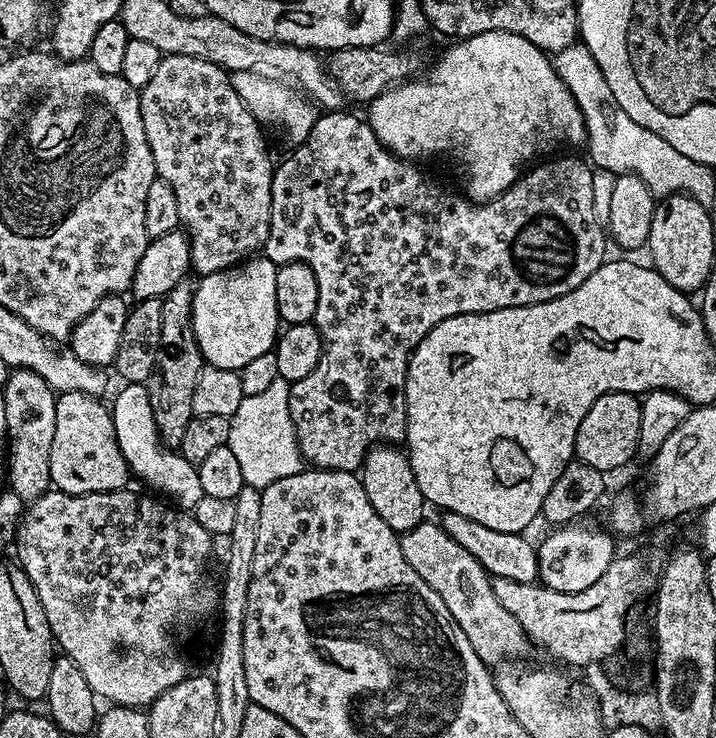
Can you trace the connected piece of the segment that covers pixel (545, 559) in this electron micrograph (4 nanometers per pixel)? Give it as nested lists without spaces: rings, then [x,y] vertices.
[[[573,522],[562,524],[551,529],[552,533],[536,548],[538,558],[538,580],[545,588],[552,588],[556,592],[574,594],[594,586],[606,570],[610,570],[612,561],[618,555],[617,541],[607,527],[599,528],[596,524],[588,522]]]

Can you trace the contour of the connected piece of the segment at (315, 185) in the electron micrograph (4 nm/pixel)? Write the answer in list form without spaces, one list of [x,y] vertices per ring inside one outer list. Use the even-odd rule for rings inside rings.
[[[328,110],[321,113],[311,128],[310,134],[301,144],[295,145],[292,154],[275,165],[272,173],[272,209],[270,210],[270,234],[262,249],[263,255],[276,265],[302,262],[314,270],[318,278],[318,310],[314,321],[322,338],[322,358],[306,378],[291,381],[289,390],[290,418],[293,419],[297,442],[303,459],[309,465],[329,472],[356,472],[368,457],[368,451],[377,446],[396,446],[407,437],[408,411],[406,410],[406,374],[412,351],[430,334],[438,322],[454,318],[458,314],[478,314],[493,312],[503,308],[517,308],[527,304],[537,304],[570,294],[594,270],[605,263],[604,240],[606,244],[605,225],[596,217],[594,210],[593,169],[587,161],[582,162],[572,154],[541,161],[529,167],[500,196],[483,202],[469,202],[459,191],[447,192],[440,184],[427,180],[419,172],[417,165],[394,155],[384,148],[374,134],[373,128],[363,117],[356,117],[345,110]]]

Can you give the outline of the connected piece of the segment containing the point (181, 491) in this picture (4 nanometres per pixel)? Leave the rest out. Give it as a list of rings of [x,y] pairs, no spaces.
[[[127,383],[122,387],[124,388],[112,401],[110,411],[115,437],[118,438],[118,446],[126,458],[129,471],[150,486],[153,493],[158,492],[157,495],[174,500],[172,502],[179,509],[187,512],[194,510],[199,499],[204,496],[197,465],[187,462],[177,451],[161,442],[157,423],[154,422],[153,408],[149,404],[147,385]]]

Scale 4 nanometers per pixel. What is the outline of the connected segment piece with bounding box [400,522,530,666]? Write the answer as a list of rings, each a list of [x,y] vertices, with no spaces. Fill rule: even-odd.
[[[425,522],[414,526],[414,530],[400,536],[402,554],[414,571],[420,575],[422,582],[430,586],[446,602],[446,610],[454,614],[454,622],[462,626],[462,634],[470,638],[470,646],[474,646],[474,654],[482,658],[489,666],[503,664],[505,661],[520,660],[528,652],[530,641],[528,635],[518,626],[518,618],[498,602],[492,589],[493,577],[488,575],[480,563],[469,552],[462,550],[450,534],[436,522]]]

